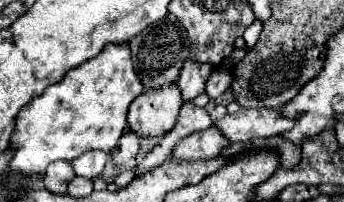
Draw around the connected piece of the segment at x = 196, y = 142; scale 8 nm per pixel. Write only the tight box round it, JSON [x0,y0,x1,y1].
[173,127,231,159]

